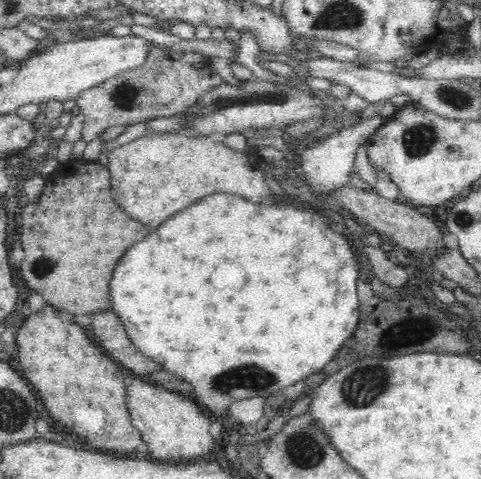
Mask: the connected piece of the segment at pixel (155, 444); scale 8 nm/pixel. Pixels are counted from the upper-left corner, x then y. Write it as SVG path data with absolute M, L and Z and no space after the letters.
M135 376L127 386L126 402L132 424L146 442L150 458L156 458L156 461L188 461L207 456L213 449L214 440L208 431L211 420L204 416L201 406L186 394L164 389L142 376Z

